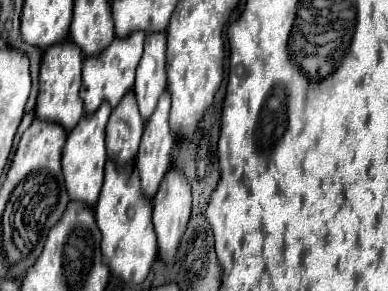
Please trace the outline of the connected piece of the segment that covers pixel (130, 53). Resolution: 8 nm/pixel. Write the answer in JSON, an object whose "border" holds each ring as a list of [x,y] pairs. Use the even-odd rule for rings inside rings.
{"border":[[[129,34],[129,38],[115,38],[97,58],[85,58],[83,62],[83,86],[81,86],[81,98],[85,102],[85,112],[95,112],[101,102],[109,102],[111,108],[119,104],[119,100],[133,88],[135,80],[135,68],[139,64],[141,52],[143,52],[143,38],[145,34]]]}

